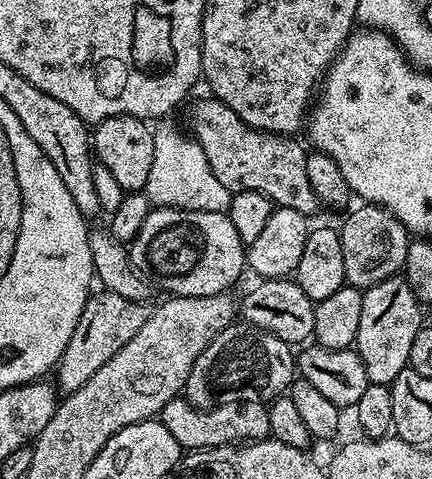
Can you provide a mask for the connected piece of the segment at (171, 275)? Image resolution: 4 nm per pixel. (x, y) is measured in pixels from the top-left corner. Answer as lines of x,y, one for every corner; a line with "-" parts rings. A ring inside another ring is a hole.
157,206
151,207
144,226
140,226
140,234
128,244
130,265
143,277
158,280
159,286
170,296
211,296
233,289
233,284
242,276
242,268
244,272
247,267
246,250
247,245
243,244
226,212

